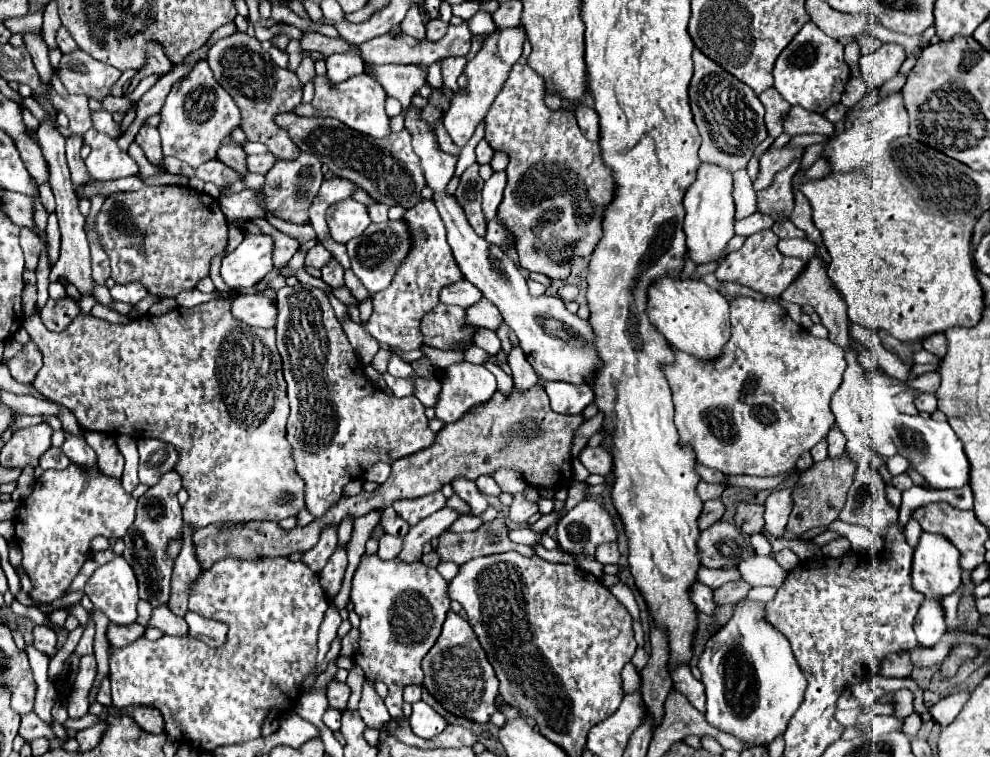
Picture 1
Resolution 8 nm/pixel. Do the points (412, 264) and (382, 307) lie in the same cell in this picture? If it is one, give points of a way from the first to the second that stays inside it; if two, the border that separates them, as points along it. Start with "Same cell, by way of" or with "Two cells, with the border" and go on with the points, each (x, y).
Same cell, by way of (390, 298)

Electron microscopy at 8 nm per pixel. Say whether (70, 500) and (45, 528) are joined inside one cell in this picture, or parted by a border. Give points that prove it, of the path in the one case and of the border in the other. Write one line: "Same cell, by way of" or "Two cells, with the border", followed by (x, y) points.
Same cell, by way of (68, 498), (62, 507)

